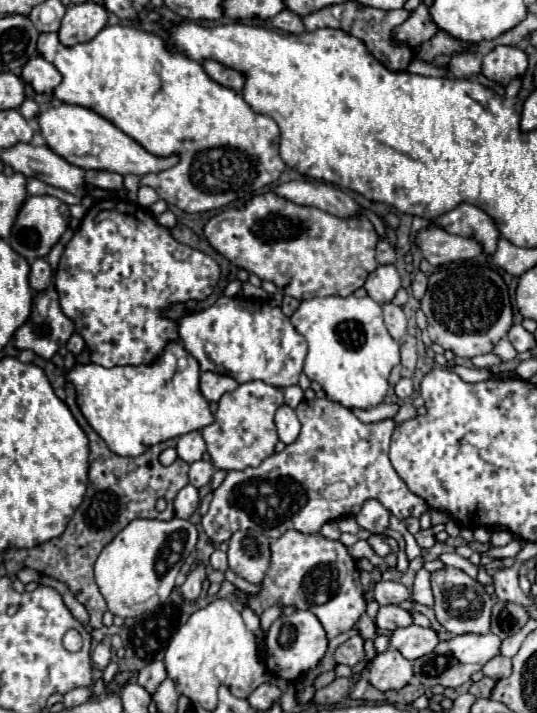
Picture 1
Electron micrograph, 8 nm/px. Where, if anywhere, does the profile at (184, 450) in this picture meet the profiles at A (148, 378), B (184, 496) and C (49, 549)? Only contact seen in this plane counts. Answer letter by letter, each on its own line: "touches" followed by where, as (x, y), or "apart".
A: touches (188, 433)
B: apart
C: touches (183, 460)

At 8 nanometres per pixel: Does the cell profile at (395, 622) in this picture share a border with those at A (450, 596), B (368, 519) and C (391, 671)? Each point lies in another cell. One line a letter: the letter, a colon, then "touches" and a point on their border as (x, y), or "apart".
A: apart
B: apart
C: apart

